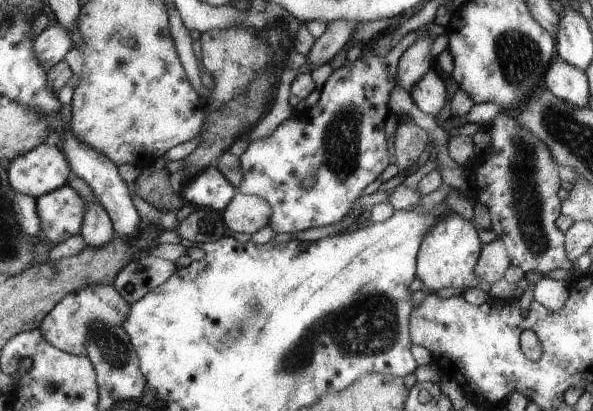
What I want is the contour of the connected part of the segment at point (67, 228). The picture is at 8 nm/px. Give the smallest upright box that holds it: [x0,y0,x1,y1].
[36,184,88,250]

